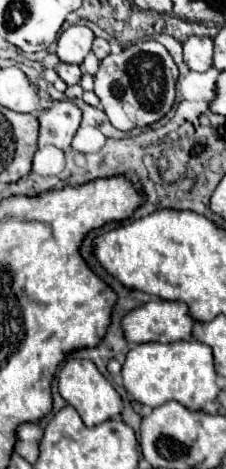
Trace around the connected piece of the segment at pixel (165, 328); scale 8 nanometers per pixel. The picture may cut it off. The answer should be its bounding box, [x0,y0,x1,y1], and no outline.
[122,300,194,342]

